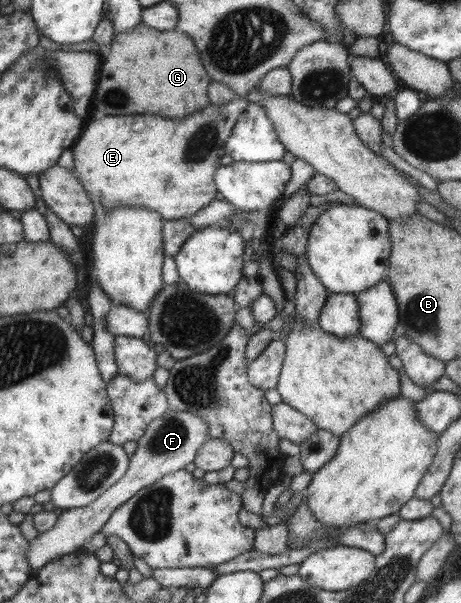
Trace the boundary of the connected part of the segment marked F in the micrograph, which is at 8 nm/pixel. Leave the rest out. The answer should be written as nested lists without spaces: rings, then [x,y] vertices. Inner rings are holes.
[[[168,411],[148,424],[142,438],[137,441],[138,449],[129,459],[129,469],[127,473],[112,487],[106,489],[100,497],[87,507],[65,510],[57,517],[56,524],[52,529],[43,531],[36,538],[29,540],[30,545],[26,553],[28,565],[32,569],[32,574],[42,569],[52,559],[58,559],[62,555],[70,555],[77,552],[88,543],[92,535],[101,531],[104,524],[114,514],[114,511],[128,502],[136,495],[137,491],[149,487],[163,479],[166,475],[185,470],[186,465],[195,461],[197,452],[208,436],[206,423],[188,411]]]

